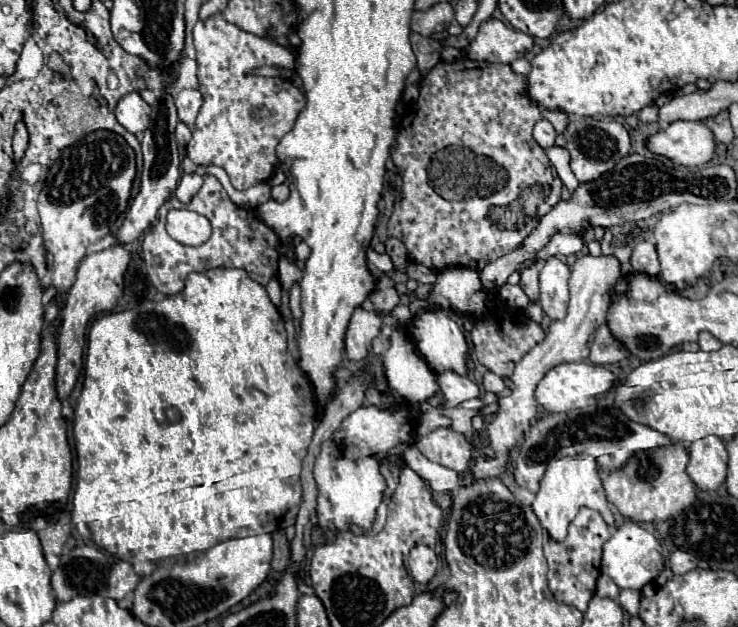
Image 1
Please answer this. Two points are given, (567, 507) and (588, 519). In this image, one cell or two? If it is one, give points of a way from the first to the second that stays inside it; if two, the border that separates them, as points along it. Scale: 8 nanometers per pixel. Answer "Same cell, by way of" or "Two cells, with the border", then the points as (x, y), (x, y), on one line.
Two cells, with the border (546, 536), (558, 542), (565, 540), (570, 522), (577, 516), (581, 507), (597, 510), (603, 516), (609, 529), (612, 530)

